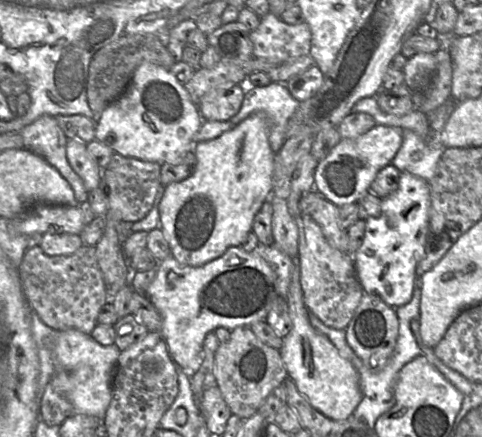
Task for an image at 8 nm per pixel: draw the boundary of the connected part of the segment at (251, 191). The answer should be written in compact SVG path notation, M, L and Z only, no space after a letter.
M254 113L248 116L246 119L236 124L231 130L225 131L220 136L211 140L196 143L192 151L197 159L193 174L185 180L170 183L165 187L163 197L158 207L160 214L160 229L169 244L171 255L180 264L192 267L203 266L208 262L223 256L230 247L240 246L247 235L252 231L255 215L261 209L265 201L273 194L274 152L269 144L269 134L270 126L265 115Z

